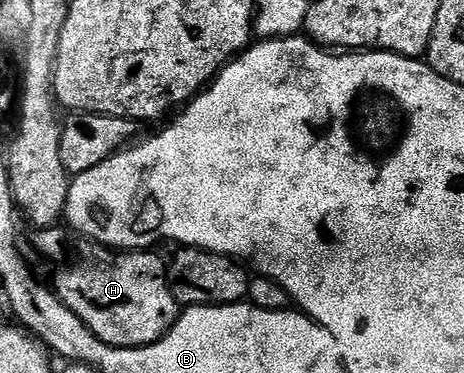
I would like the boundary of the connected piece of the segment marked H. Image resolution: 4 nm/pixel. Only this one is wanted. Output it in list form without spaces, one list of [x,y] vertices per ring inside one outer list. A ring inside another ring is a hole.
[[[38,228],[33,234],[33,245],[49,261],[57,264],[57,274],[51,280],[51,288],[57,298],[66,305],[96,337],[117,349],[138,349],[140,345],[154,345],[168,333],[179,316],[179,306],[167,280],[167,265],[153,251],[114,251],[88,239],[78,240],[64,228]]]

